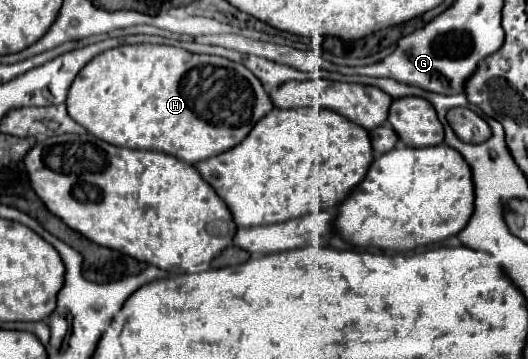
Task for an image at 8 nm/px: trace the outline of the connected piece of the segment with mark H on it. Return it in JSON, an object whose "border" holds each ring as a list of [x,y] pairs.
{"border":[[[120,45],[94,57],[70,85],[66,99],[70,117],[92,135],[116,147],[168,153],[196,165],[236,147],[252,127],[274,109],[258,77],[242,63],[216,55],[196,55],[168,45]]]}

